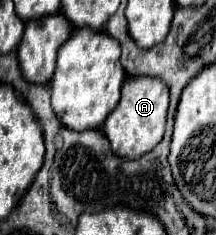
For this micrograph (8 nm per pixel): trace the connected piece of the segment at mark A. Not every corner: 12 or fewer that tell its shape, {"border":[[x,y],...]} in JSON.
{"border":[[129,77],[103,133],[137,159],[163,139],[169,87]]}

